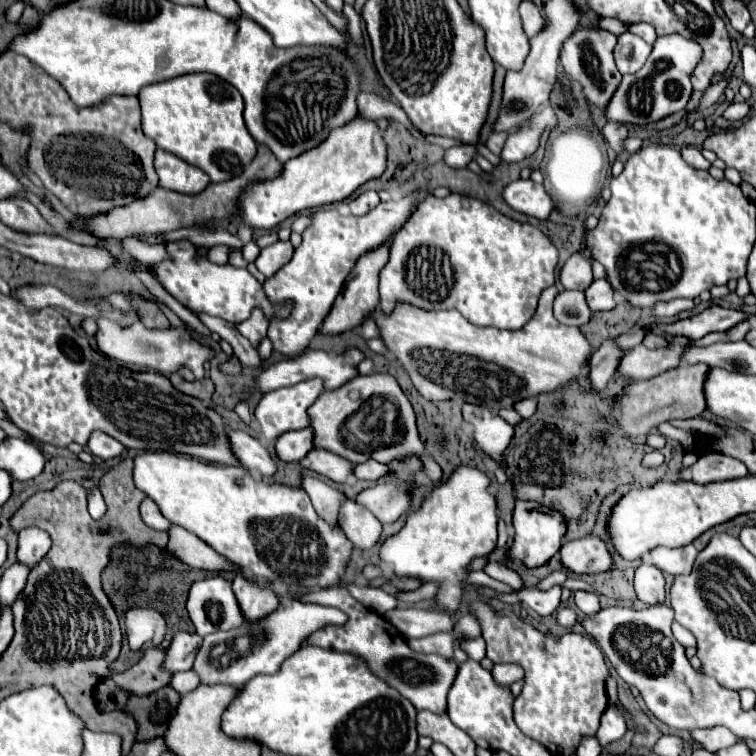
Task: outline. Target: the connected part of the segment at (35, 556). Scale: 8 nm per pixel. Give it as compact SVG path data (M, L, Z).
M26 527L20 531L20 539L18 539L18 559L22 563L28 563L32 569L48 553L50 545L52 539L44 529Z

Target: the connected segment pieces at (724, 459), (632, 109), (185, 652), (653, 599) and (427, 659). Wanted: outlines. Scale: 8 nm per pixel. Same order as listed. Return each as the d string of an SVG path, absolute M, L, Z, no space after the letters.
M708 453L704 457L698 457L698 461L692 467L686 467L680 473L684 481L696 481L696 483L726 481L726 479L746 477L746 475L748 475L748 469L742 461L722 453Z
M682 35L658 37L644 67L632 75L622 77L618 89L614 91L610 103L606 105L604 111L606 119L624 123L624 111L626 111L626 117L630 121L638 125L648 125L686 109L692 97L690 77L700 61L702 61L702 47L694 39L686 39Z
M176 633L168 647L164 667L172 673L192 669L192 663L196 659L200 643L202 643L202 637L196 633Z
M642 563L634 575L634 589L642 603L660 605L666 599L666 581L658 567Z
M344 587L320 589L314 593L306 593L300 599L332 605L332 607L338 607L344 613L348 613L348 623L344 627L324 627L324 631L316 631L316 635L312 635L312 639L308 639L308 643L304 643L304 645L320 645L320 647L336 649L336 651L356 653L366 659L366 663L374 675L380 675L380 679L384 679L392 687L396 687L400 691L400 695L410 699L410 703L418 711L446 713L446 695L458 673L458 665L454 659L412 651L406 637L388 619L384 619L382 615L378 615L372 609L366 609Z

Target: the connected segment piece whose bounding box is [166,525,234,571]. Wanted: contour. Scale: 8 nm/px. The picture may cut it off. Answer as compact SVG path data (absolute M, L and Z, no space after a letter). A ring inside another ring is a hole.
M172 525L168 529L168 551L172 551L180 561L196 569L210 569L210 571L228 571L234 569L222 555L218 555L210 545L198 539L194 533L186 531L184 527Z

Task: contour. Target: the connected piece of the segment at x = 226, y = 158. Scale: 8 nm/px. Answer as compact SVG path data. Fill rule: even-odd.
M190 73L182 77L174 77L156 85L148 85L140 91L140 105L142 105L142 129L144 133L156 141L160 149L174 153L176 157L200 167L214 183L234 179L248 167L248 163L256 155L256 141L248 133L242 111L244 101L242 95L232 87L228 81L210 75L210 73Z

